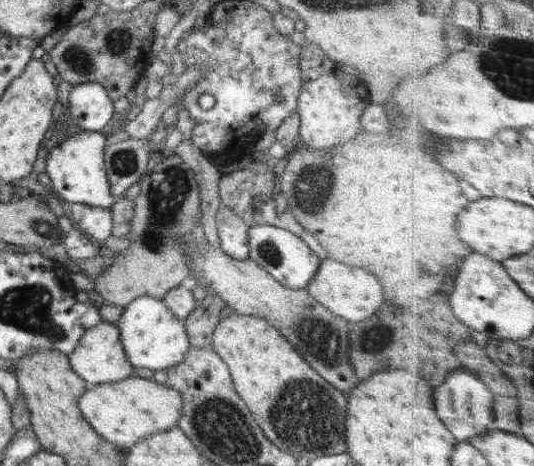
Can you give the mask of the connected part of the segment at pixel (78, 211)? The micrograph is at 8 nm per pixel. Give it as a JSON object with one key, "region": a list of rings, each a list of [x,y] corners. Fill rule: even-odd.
{"region":[[[72,203],[69,206],[74,227],[100,244],[112,235],[112,213],[99,206]]]}

